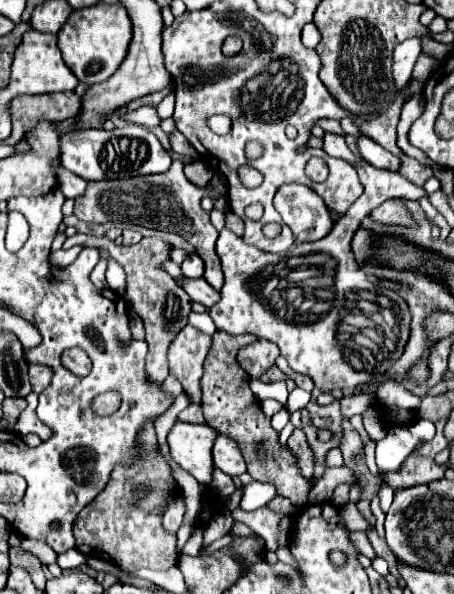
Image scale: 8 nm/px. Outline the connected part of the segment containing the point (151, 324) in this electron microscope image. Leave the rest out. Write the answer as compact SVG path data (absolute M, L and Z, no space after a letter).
M76 233L67 237L63 244L63 249L70 249L77 245L85 247L107 248L111 256L123 266L127 272L127 292L123 298L127 300L129 308L137 312L145 324L147 332L148 352L146 355L147 376L153 378L153 382L163 382L165 380L165 366L167 366L167 348L173 342L173 338L179 334L179 330L187 324L187 316L191 312L191 300L187 292L163 270L159 270L159 264L169 258L169 244L159 240L159 238L143 238L135 246L117 246L114 241L106 237L96 237L82 233Z

